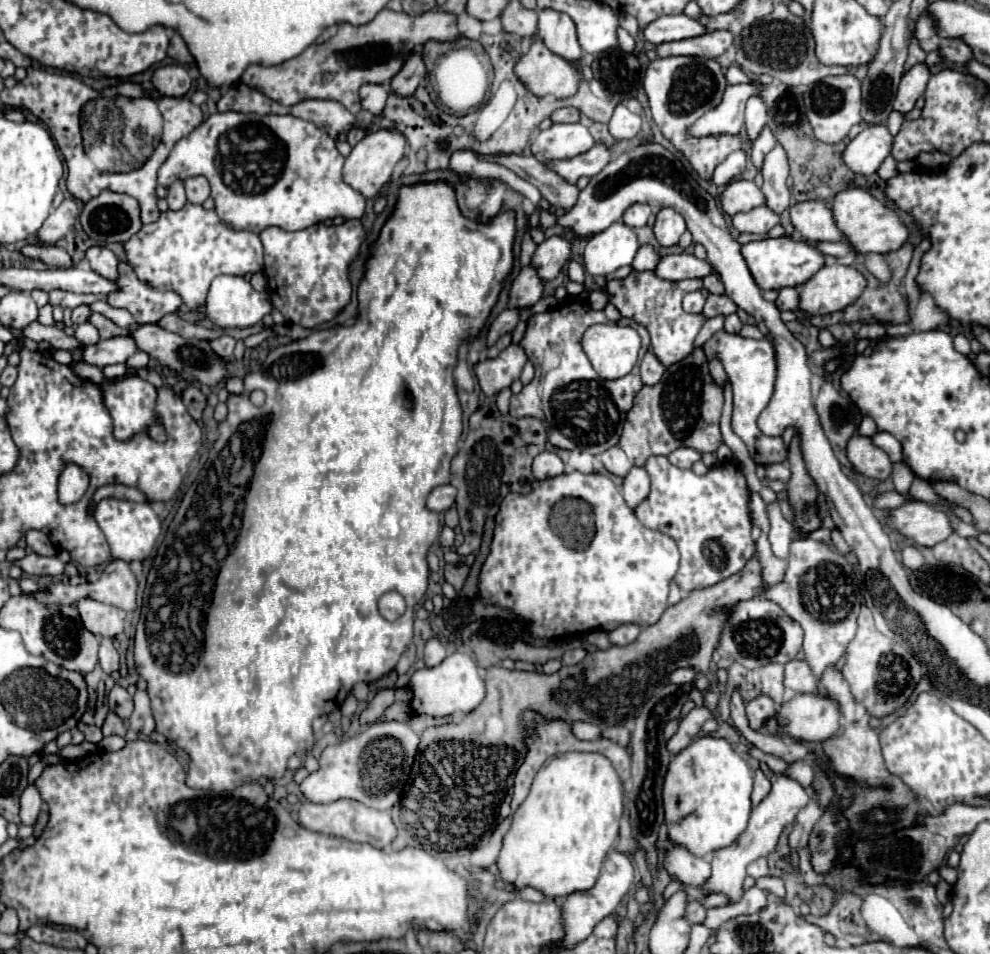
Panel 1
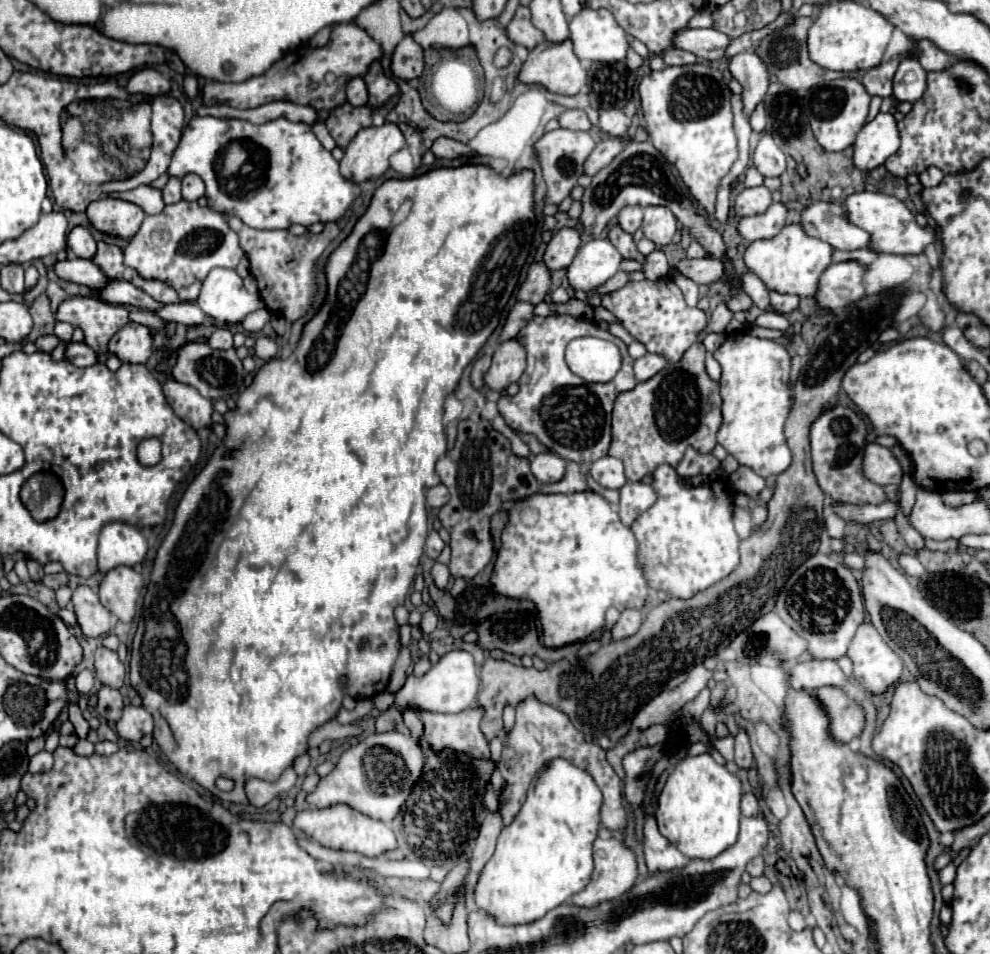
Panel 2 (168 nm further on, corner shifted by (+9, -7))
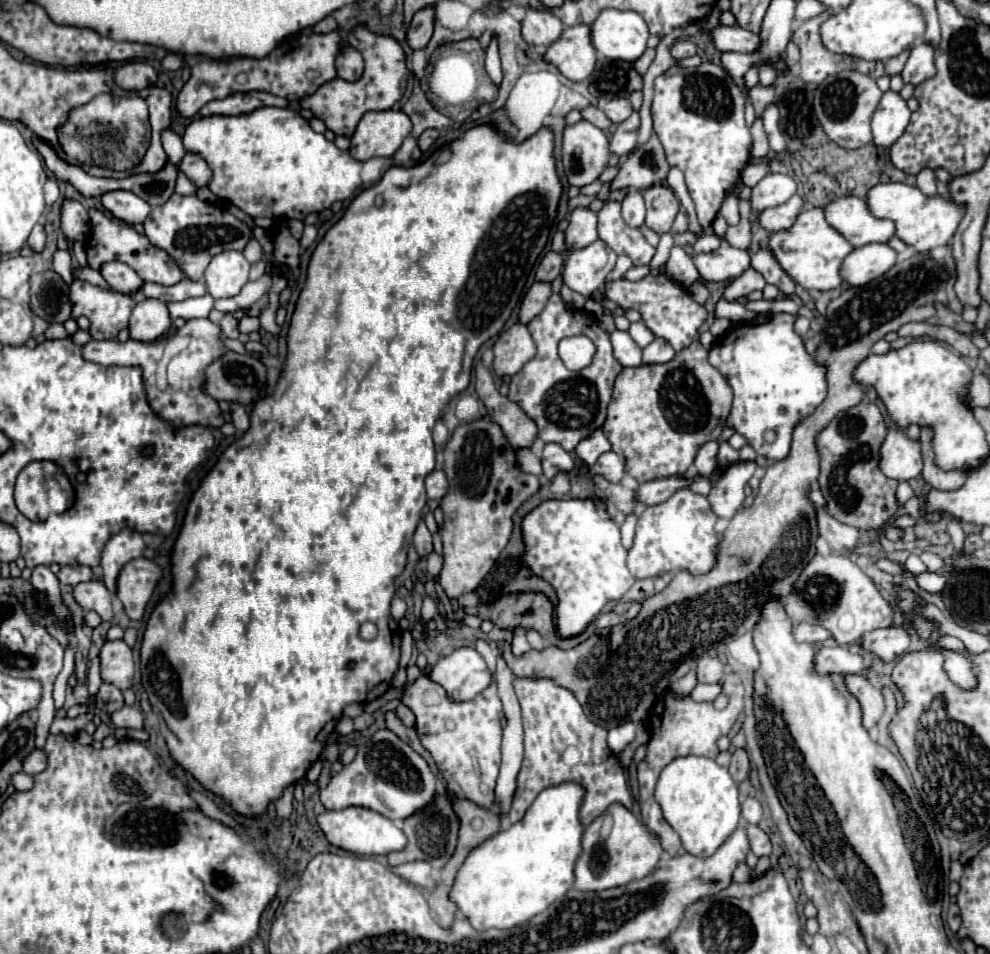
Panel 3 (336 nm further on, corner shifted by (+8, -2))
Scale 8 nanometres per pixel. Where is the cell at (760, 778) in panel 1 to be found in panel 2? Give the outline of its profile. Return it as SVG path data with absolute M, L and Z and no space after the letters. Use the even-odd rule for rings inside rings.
M746 793L742 797L742 815L744 817L758 817L760 815L760 805L754 793Z

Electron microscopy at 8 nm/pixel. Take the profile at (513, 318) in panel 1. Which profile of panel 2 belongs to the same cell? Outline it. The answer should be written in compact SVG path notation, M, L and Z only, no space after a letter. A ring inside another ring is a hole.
M518 301L514 305L514 309L510 311L508 319L506 319L506 325L502 329L502 335L500 335L500 341L508 341L508 339L514 339L518 335L518 331L534 317L534 305L532 303L524 303L524 301Z

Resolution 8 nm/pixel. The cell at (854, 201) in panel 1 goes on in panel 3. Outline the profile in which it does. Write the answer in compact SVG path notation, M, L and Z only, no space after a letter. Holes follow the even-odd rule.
M901 182L891 184L877 184L867 192L867 208L875 218L887 218L895 224L895 236L901 238L907 246L915 248L917 252L927 252L937 246L945 246L951 242L961 218L963 208L943 200L941 196L927 198L915 186L907 186Z

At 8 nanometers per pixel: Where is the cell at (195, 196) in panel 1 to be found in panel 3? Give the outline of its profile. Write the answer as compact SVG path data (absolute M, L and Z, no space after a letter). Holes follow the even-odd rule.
M187 152L185 158L183 158L181 164L179 164L179 170L181 170L197 188L207 186L209 178L211 178L211 170L209 170L207 162L205 162L201 156L197 156L197 154L189 154L189 152Z

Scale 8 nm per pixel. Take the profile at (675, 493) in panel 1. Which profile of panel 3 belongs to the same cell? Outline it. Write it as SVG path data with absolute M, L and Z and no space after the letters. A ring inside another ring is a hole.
M689 488L677 490L667 502L649 506L639 514L637 532L633 546L627 556L629 572L643 580L655 578L665 572L697 572L695 576L707 574L717 564L721 536L715 532L717 514L713 512L709 500L701 494L691 492Z

